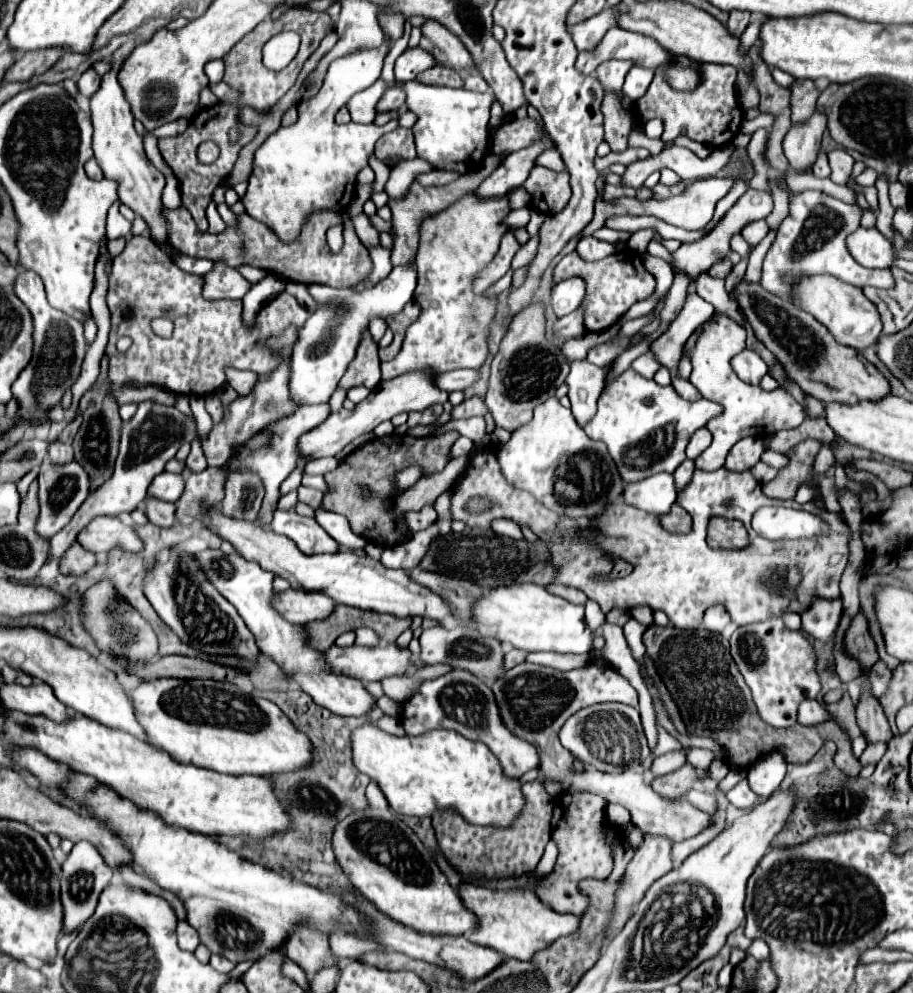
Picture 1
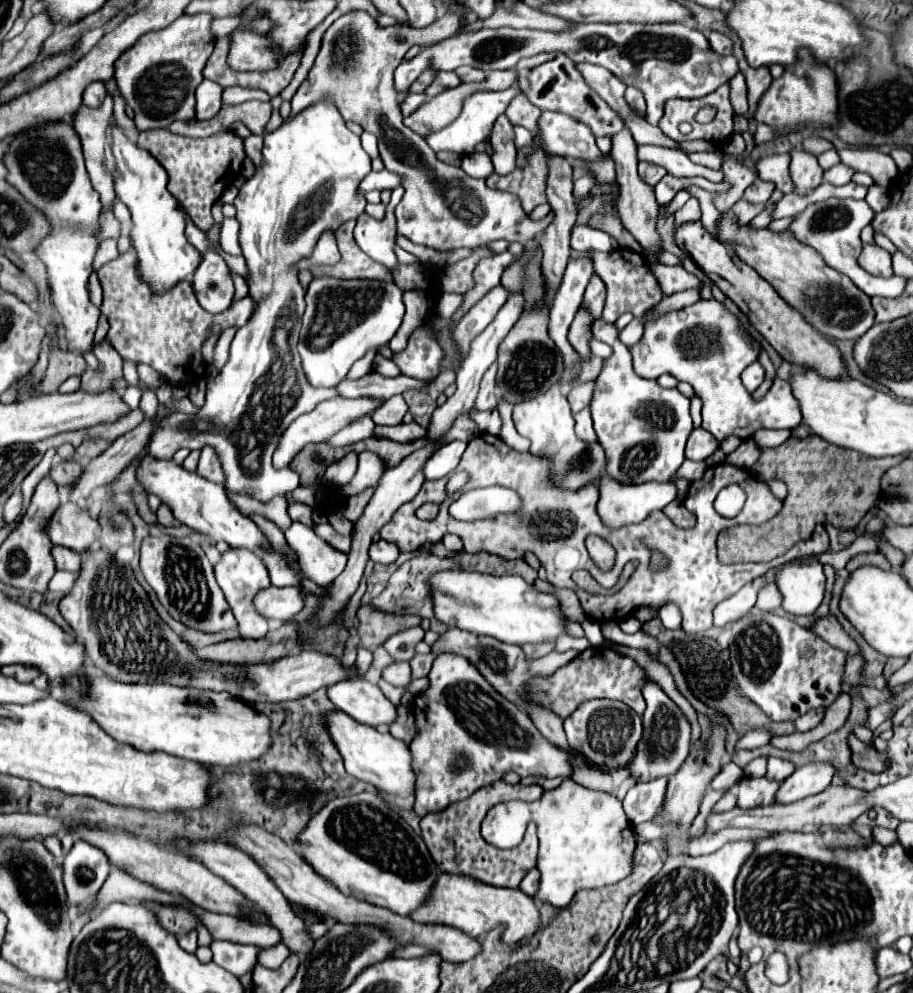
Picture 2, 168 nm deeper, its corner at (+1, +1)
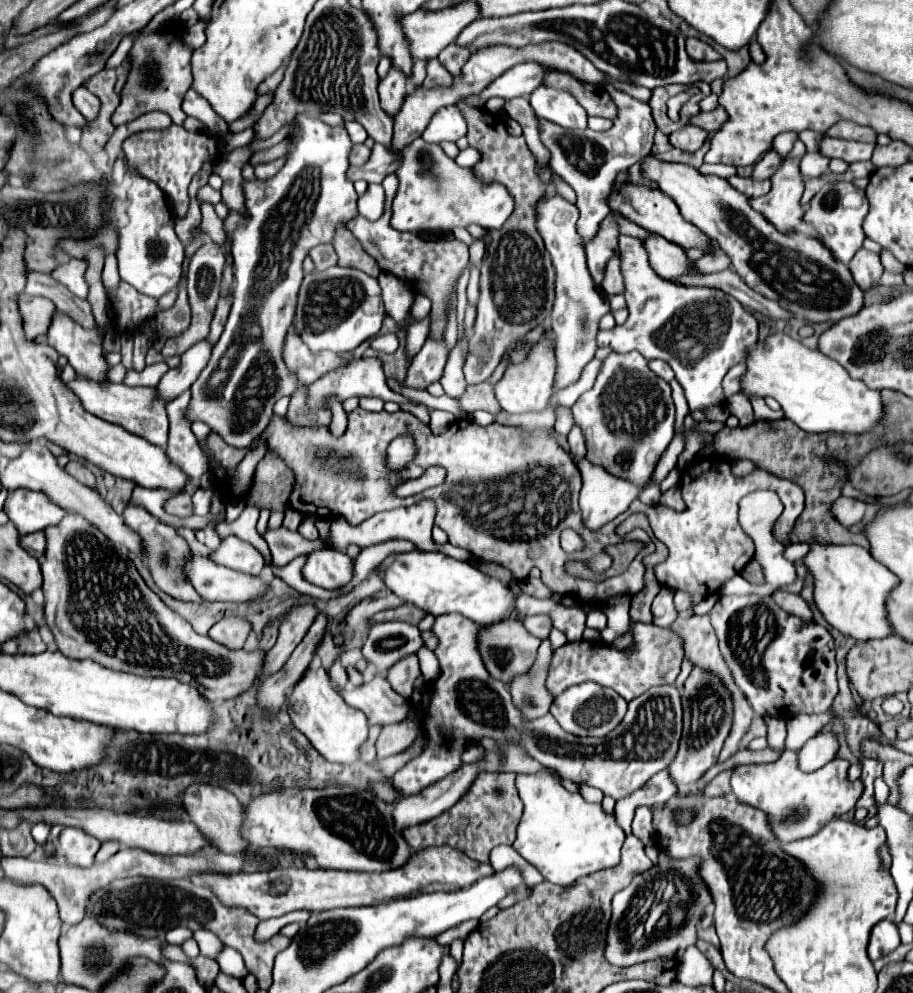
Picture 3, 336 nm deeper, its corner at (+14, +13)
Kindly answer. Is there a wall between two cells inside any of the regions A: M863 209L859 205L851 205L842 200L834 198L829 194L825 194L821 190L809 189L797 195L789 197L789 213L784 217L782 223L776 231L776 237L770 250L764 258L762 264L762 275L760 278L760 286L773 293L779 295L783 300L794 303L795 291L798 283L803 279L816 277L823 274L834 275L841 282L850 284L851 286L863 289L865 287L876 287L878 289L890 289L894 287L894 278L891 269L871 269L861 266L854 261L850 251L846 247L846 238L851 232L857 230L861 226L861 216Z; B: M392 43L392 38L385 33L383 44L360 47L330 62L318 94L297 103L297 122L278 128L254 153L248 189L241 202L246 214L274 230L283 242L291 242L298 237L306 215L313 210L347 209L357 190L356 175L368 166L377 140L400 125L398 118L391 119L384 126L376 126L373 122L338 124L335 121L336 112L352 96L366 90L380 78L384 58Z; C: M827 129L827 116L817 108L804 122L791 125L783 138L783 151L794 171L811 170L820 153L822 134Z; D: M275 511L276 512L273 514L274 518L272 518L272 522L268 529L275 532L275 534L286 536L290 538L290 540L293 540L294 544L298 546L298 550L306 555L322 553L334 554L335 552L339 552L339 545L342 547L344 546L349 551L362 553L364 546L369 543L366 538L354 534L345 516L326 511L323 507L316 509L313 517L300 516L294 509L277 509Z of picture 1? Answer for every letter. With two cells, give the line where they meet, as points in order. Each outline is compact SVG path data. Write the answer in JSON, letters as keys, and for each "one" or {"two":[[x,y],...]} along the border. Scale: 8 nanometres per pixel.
{"A":"one","B":"one","C":"one","D":{"two":[[313,516],[315,521],[339,544]]}}

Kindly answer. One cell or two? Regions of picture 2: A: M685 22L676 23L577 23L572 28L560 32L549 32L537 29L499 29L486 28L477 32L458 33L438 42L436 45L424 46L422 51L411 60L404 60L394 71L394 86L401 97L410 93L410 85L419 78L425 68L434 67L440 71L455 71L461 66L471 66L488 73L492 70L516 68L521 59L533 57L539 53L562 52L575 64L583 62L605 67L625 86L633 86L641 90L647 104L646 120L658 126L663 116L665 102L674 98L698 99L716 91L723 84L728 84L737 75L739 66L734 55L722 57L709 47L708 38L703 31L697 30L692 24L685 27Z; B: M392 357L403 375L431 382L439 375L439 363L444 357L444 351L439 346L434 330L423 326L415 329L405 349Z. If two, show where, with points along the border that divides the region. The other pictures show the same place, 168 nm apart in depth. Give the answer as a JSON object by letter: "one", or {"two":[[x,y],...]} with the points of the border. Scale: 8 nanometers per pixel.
{"A":"one","B":"one"}

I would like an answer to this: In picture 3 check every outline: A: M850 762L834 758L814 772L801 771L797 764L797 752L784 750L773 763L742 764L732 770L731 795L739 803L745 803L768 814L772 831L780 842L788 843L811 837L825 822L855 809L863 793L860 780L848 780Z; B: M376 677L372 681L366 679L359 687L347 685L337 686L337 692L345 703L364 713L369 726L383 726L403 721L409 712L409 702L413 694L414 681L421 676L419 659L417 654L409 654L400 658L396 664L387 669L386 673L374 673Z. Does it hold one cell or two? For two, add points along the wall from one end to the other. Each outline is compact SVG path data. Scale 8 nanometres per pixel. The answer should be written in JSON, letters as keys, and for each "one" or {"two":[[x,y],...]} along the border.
{"A":"one","B":{"two":[[384,673],[383,675],[388,684],[408,702]]}}

